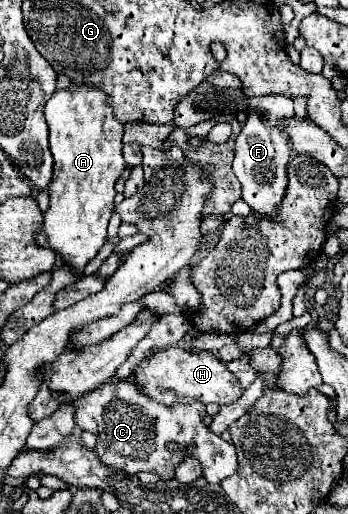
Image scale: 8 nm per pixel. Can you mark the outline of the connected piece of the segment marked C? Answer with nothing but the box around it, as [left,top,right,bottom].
[73,377,237,483]

